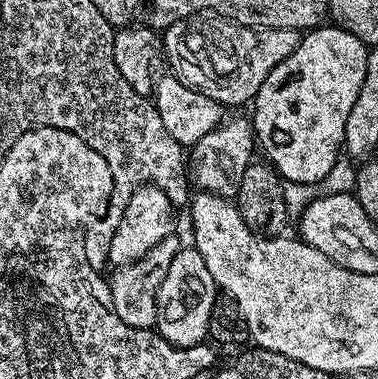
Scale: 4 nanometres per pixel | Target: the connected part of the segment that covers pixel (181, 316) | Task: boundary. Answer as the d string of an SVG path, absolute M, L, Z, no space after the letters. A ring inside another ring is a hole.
M193 248L179 249L176 260L168 264L168 276L164 276L158 289L157 333L167 338L173 346L185 348L205 343L210 332L212 308L219 294L204 256Z

